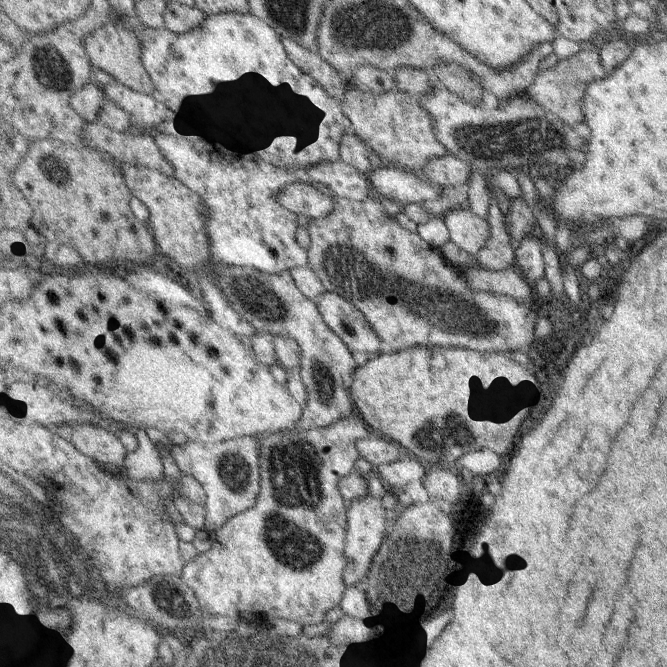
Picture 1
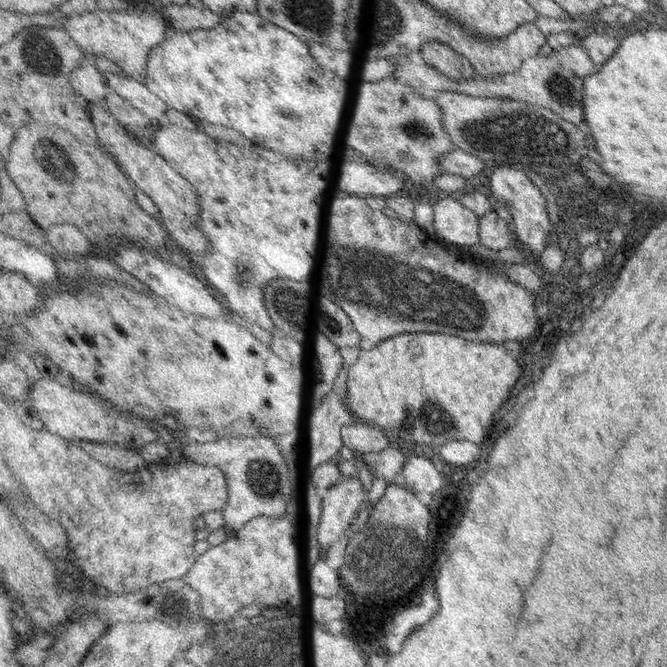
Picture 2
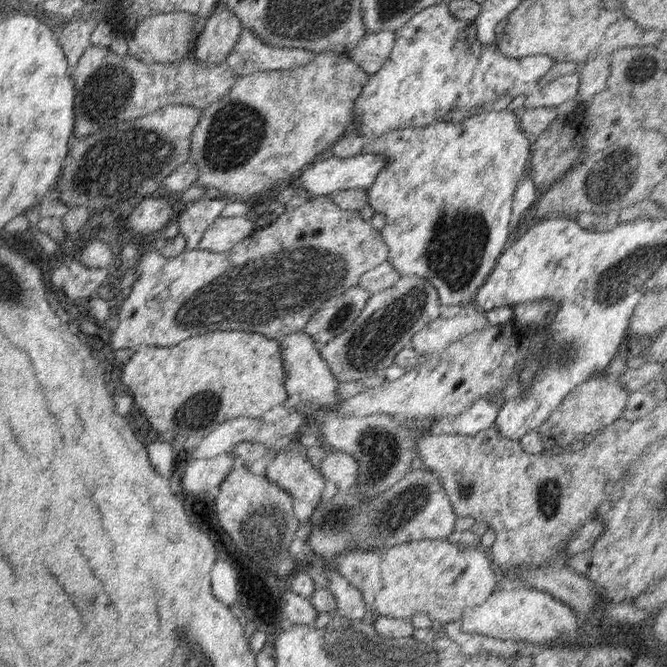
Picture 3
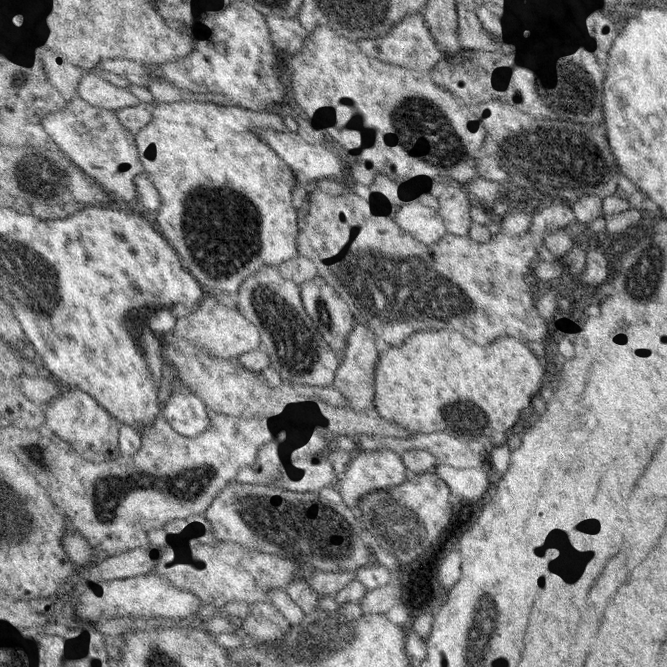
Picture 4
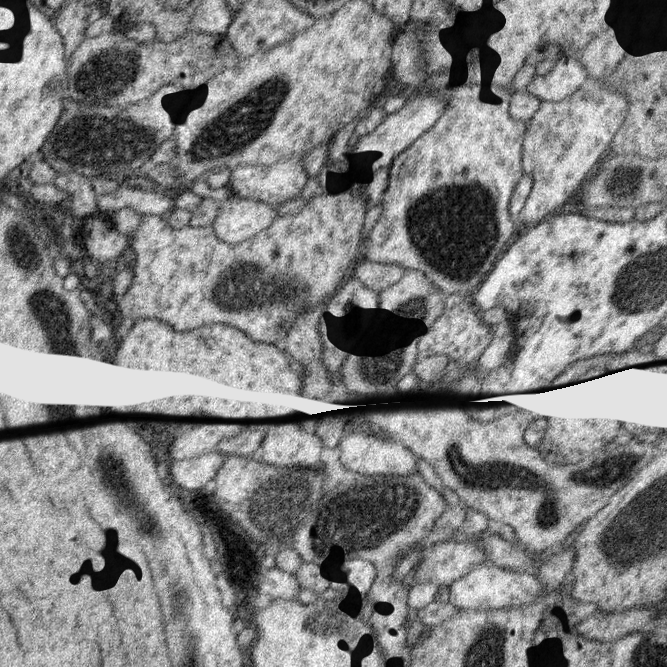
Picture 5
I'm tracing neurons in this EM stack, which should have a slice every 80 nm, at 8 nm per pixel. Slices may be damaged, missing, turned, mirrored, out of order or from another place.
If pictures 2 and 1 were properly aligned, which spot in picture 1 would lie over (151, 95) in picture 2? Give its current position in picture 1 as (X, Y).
(147, 99)

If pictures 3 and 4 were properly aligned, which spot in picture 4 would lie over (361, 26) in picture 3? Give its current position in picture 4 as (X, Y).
(304, 18)

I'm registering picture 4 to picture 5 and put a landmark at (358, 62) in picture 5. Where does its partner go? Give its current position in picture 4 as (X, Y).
(317, 78)

